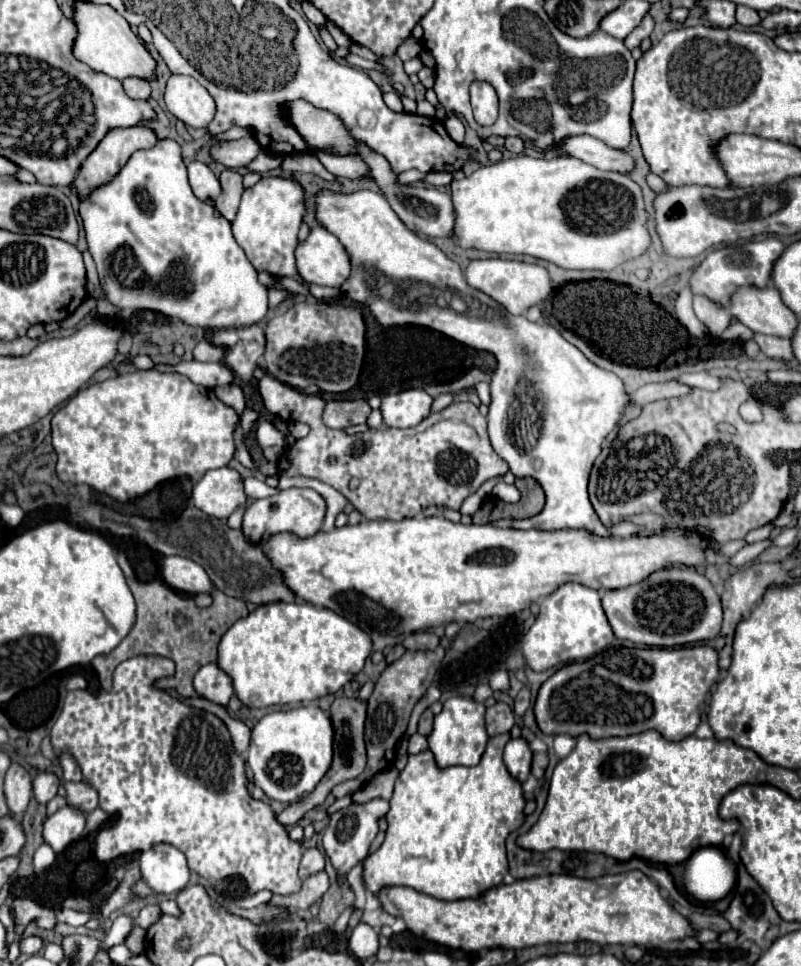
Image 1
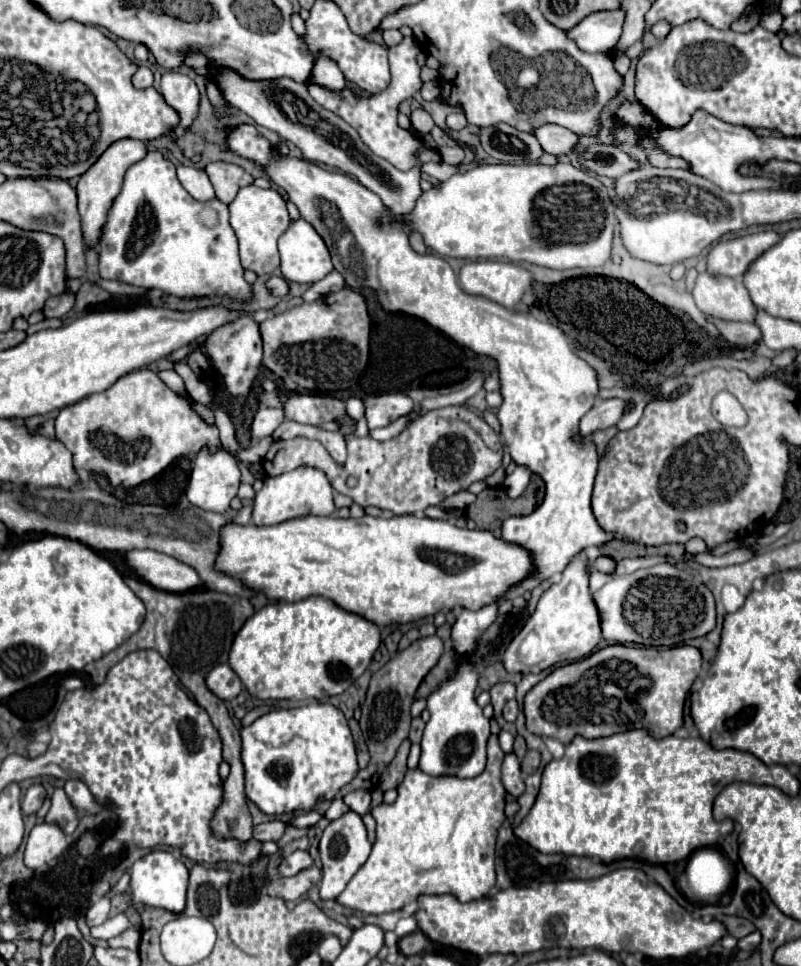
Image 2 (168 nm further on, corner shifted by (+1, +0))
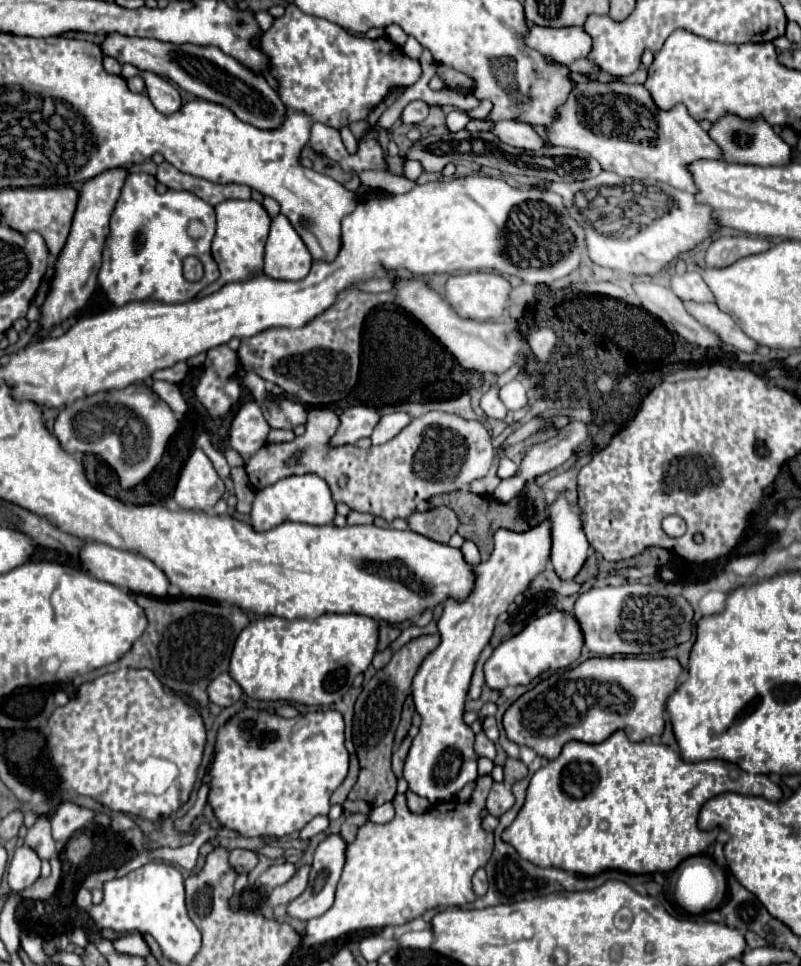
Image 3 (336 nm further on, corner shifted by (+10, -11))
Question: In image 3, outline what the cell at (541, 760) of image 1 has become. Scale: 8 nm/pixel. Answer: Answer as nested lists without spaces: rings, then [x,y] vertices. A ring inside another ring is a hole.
[[[506,759],[504,763],[504,783],[514,785],[516,781],[524,779],[528,773],[528,767],[520,759]]]

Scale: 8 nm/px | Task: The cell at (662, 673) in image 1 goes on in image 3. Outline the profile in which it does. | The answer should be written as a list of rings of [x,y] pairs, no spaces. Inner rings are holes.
[[[592,657],[562,675],[540,681],[510,705],[502,723],[510,741],[532,747],[546,759],[556,759],[568,741],[602,743],[616,729],[626,731],[632,741],[660,737],[666,725],[664,707],[678,687],[680,673],[682,665],[670,657]]]

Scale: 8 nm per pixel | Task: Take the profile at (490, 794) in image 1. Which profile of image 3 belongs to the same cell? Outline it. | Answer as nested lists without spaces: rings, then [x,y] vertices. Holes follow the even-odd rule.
[[[482,775],[478,777],[476,787],[468,801],[464,803],[460,803],[458,799],[444,801],[430,807],[422,815],[416,815],[408,809],[404,793],[396,795],[394,819],[384,825],[366,823],[358,831],[356,841],[348,845],[346,867],[338,883],[336,901],[324,915],[308,921],[308,929],[304,933],[304,945],[320,945],[338,939],[350,931],[382,929],[386,925],[404,925],[434,907],[458,907],[472,903],[476,899],[476,893],[472,891],[472,875],[478,867],[484,867],[488,863],[494,847],[492,835],[482,829],[482,817],[480,817],[482,809],[486,807],[486,797],[490,793],[492,783],[494,783],[492,775]]]

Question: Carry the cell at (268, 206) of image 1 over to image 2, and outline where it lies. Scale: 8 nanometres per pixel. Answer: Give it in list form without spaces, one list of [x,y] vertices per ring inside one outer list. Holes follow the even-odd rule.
[[[245,186],[229,204],[229,222],[239,242],[239,258],[245,270],[253,270],[257,276],[271,274],[279,268],[277,238],[287,230],[291,218],[285,208],[285,200],[277,190],[263,190],[257,186]]]

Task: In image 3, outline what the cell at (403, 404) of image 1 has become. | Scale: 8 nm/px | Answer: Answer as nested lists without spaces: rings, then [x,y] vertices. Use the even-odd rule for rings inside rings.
[[[348,407],[340,415],[340,429],[332,437],[332,445],[342,445],[342,443],[356,443],[362,437],[370,437],[372,429],[380,421],[380,411],[374,407]]]

